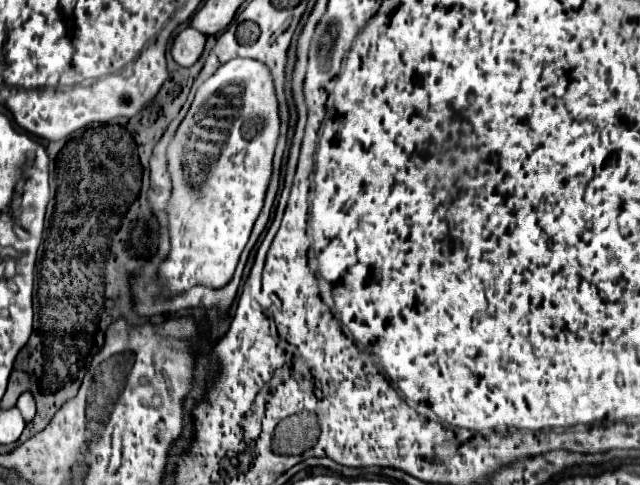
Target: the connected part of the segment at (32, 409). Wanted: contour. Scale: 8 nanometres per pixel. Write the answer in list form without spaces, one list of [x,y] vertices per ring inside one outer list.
[[[24,392],[24,394],[18,398],[18,404],[16,404],[16,406],[20,408],[20,412],[22,412],[22,416],[24,416],[26,422],[30,422],[30,420],[34,418],[34,414],[36,414],[36,404],[34,404],[34,398],[32,398],[30,392]]]

